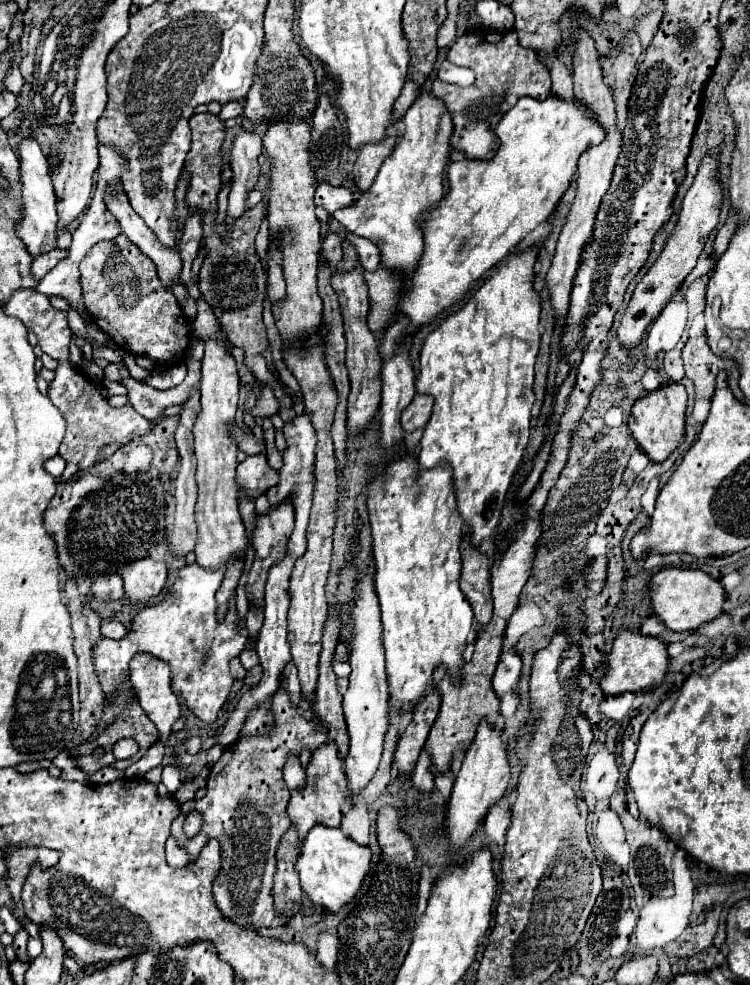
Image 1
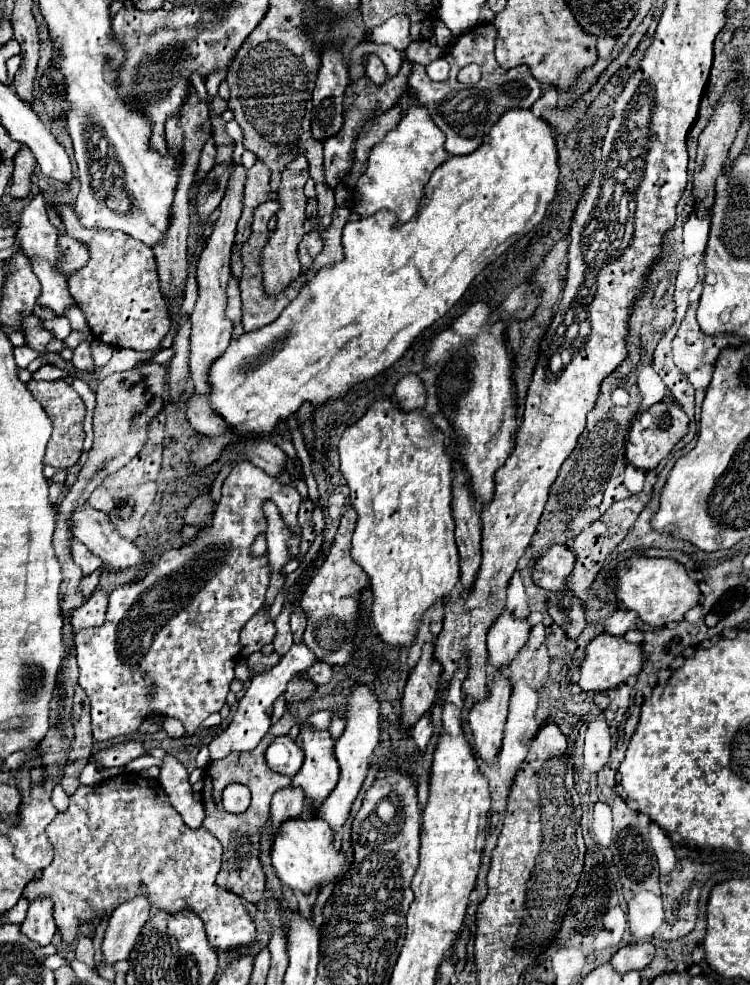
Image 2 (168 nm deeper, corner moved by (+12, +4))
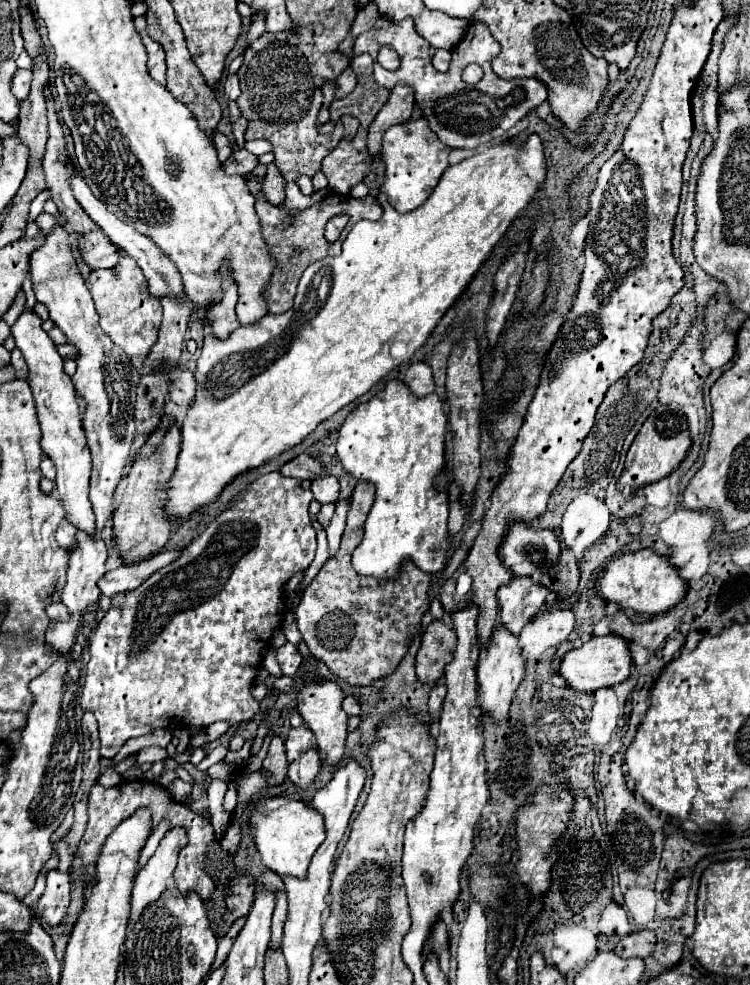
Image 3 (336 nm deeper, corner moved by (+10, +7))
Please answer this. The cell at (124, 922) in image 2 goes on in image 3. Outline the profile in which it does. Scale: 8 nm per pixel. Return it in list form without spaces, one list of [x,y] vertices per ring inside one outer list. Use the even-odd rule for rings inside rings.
[[[170,828],[166,836],[160,840],[158,850],[146,862],[146,866],[138,872],[134,892],[132,892],[132,914],[130,924],[138,920],[146,904],[160,898],[160,894],[168,888],[170,878],[176,868],[178,852],[188,844],[188,836],[184,828]]]

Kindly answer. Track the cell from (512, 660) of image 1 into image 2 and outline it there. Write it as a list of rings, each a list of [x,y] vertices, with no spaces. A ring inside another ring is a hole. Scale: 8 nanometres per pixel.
[[[504,611],[488,631],[488,657],[494,671],[504,669],[524,647],[530,627],[526,621],[514,619]]]

